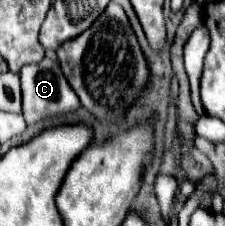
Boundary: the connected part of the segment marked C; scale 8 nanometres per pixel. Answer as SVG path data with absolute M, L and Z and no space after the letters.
M44 58L40 64L22 66L18 76L20 76L20 84L22 84L22 114L26 118L26 124L34 124L48 116L66 114L80 106L80 100L76 96L76 92L72 92L68 80L64 78L60 64L50 58Z

